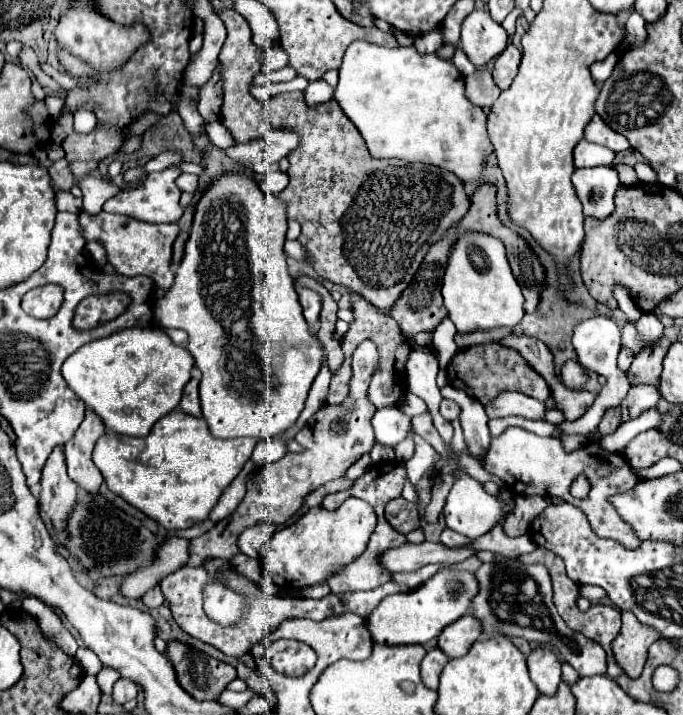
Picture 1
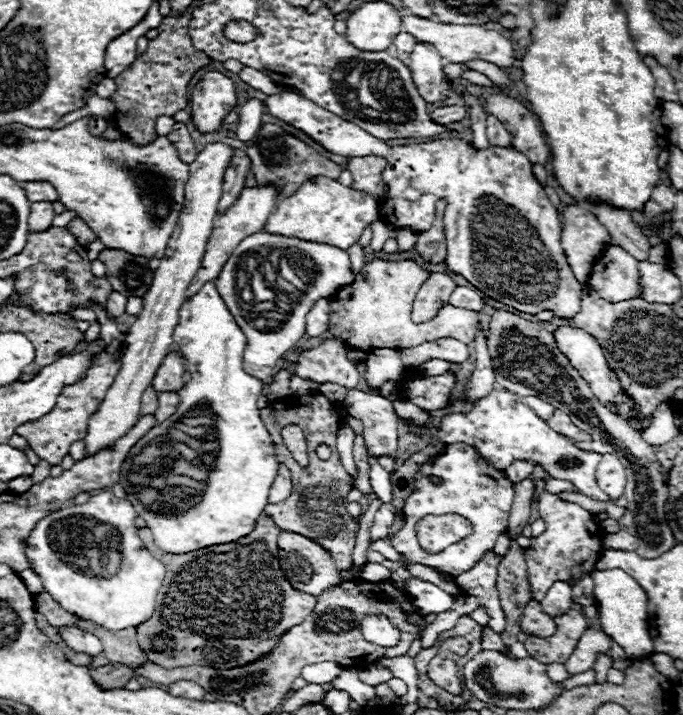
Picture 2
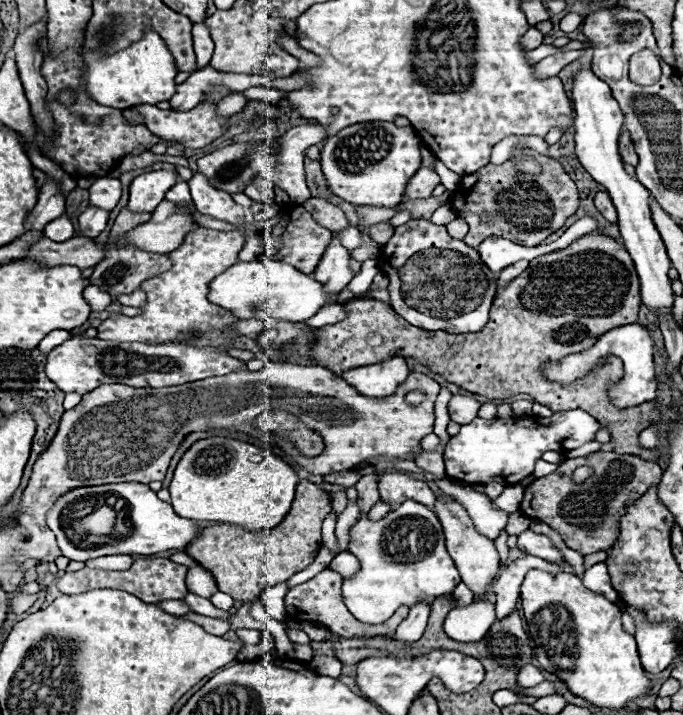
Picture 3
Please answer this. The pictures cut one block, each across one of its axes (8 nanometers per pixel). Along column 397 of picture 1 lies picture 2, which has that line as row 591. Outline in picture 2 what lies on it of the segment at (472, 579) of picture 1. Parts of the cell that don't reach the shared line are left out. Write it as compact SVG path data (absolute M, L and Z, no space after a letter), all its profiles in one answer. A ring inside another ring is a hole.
M620 568L612 570L594 570L592 572L594 580L594 594L598 600L598 610L600 610L600 626L602 630L626 652L628 658L642 658L654 654L652 648L652 638L648 632L648 596L640 588L640 584L626 574Z

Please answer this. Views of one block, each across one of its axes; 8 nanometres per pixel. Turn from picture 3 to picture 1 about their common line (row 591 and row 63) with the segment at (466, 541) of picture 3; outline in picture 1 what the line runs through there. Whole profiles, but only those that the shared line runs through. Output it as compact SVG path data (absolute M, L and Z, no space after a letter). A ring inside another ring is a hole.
M474 10L462 22L460 48L476 68L486 66L506 48L506 44L508 36L504 28L494 22L486 10Z

